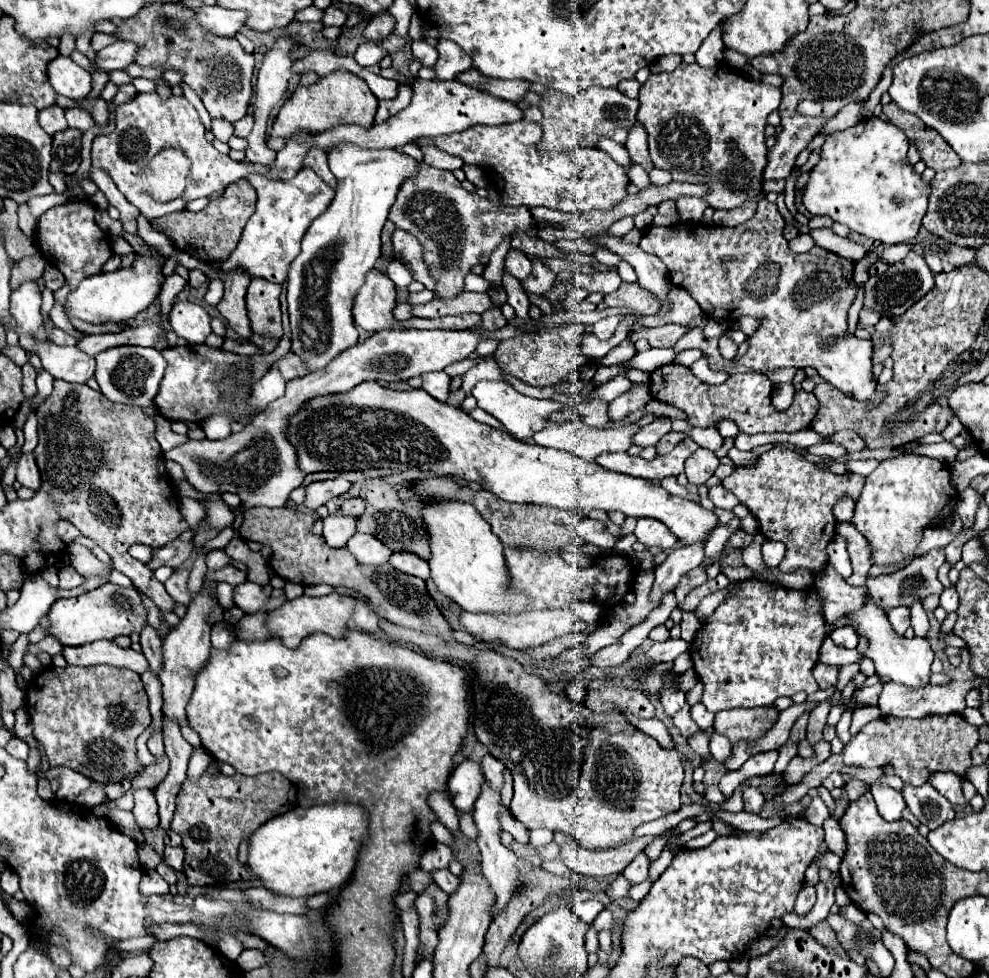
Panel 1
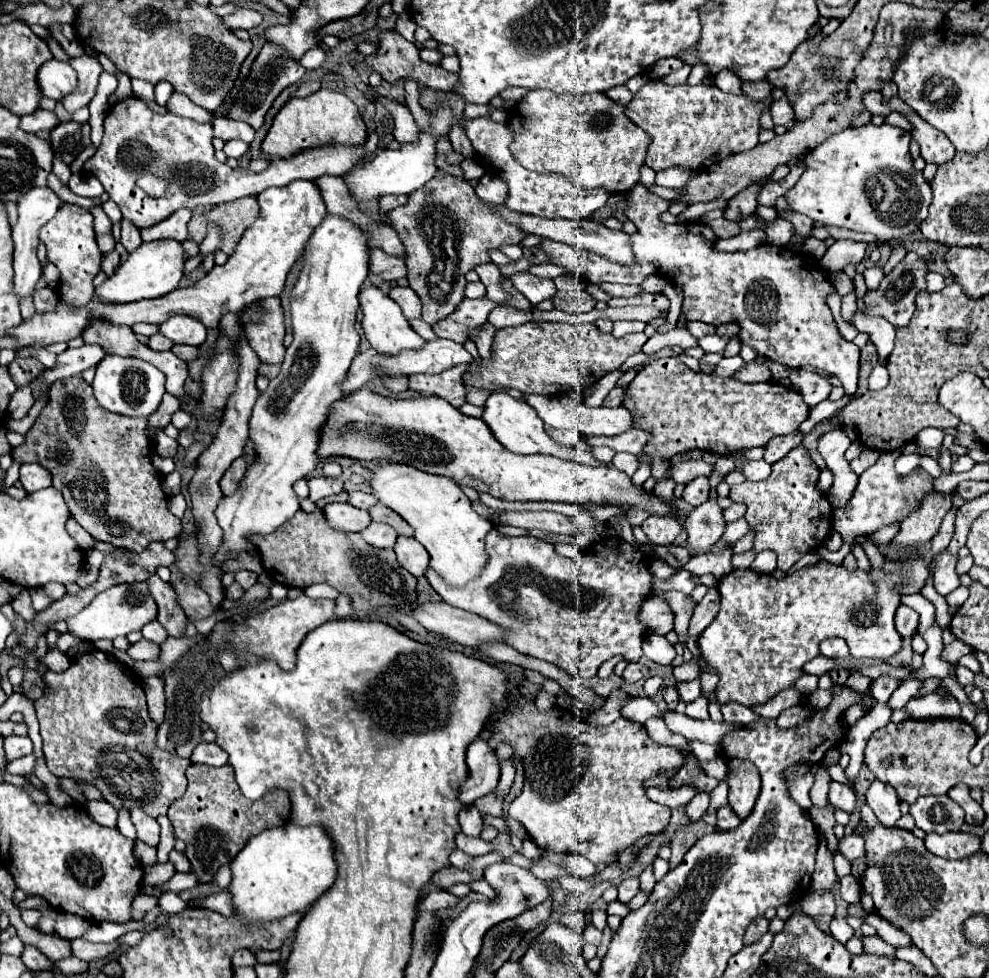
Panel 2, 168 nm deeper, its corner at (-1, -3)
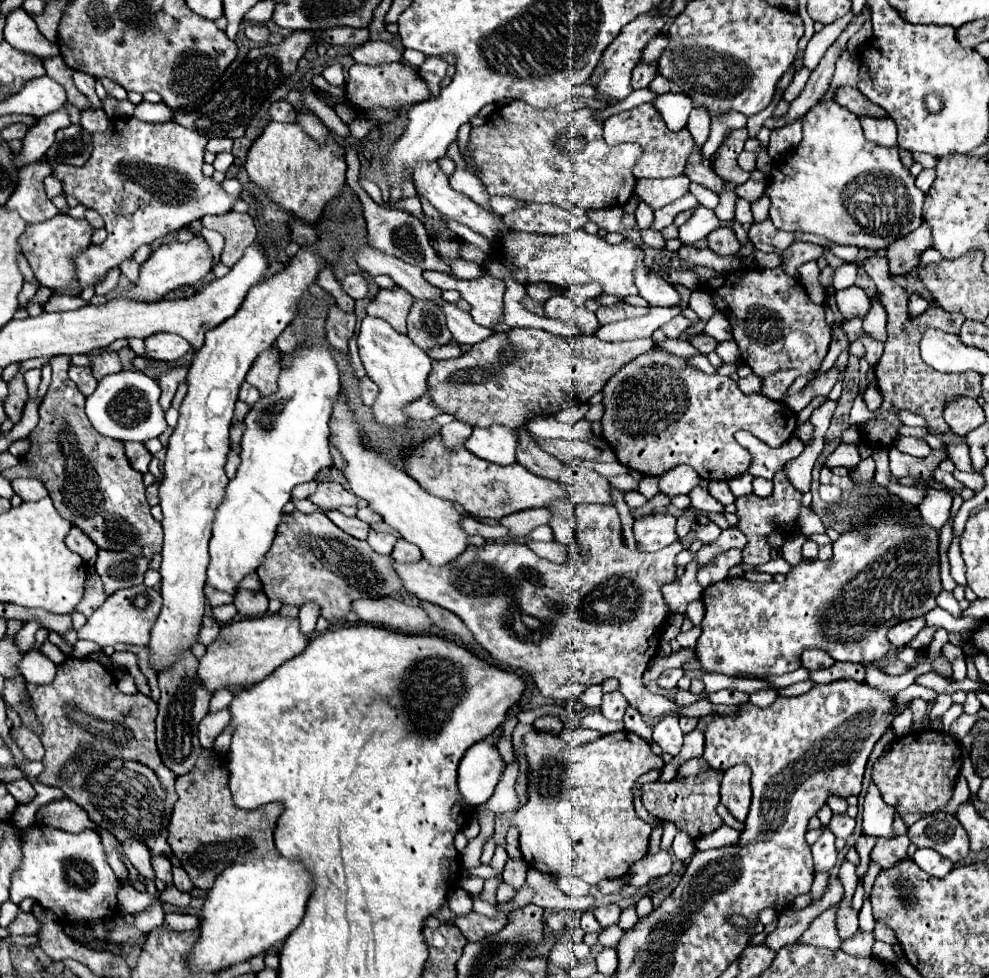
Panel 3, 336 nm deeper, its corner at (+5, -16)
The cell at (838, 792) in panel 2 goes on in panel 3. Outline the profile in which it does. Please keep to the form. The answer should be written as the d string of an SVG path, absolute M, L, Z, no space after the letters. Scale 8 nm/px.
M840 814L840 816L832 816L830 820L830 830L834 832L834 836L846 840L852 832L854 832L854 826L856 826L856 820L850 818L848 814Z

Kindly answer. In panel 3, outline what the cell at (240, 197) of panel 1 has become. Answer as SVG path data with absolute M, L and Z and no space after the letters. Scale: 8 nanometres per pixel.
M226 212L224 216L204 216L200 222L224 236L222 262L228 266L234 266L244 254L244 248L256 240L256 228L248 214Z

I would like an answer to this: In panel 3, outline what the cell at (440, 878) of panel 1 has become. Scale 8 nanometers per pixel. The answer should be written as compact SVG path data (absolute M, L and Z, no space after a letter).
M456 888L456 890L452 890L448 894L448 906L450 906L450 910L454 914L464 916L464 914L470 914L472 912L472 898L462 888Z

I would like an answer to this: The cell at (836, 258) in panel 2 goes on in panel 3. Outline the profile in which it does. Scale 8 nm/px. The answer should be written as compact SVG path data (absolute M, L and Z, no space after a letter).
M846 262L844 266L840 266L834 272L834 288L836 290L844 290L844 288L854 286L854 280L856 280L856 266L854 264Z

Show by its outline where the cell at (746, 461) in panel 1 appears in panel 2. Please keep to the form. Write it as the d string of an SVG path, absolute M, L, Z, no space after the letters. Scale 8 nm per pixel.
M764 459L758 461L744 461L742 463L742 475L746 475L746 479L750 481L762 481L770 475L770 465Z

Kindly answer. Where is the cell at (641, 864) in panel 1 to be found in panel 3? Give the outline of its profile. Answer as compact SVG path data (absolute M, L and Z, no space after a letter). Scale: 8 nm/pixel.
M608 904L608 906L600 906L600 908L594 908L592 912L596 916L596 920L600 922L600 926L612 926L612 924L618 924L618 918L620 918L620 906L618 904Z

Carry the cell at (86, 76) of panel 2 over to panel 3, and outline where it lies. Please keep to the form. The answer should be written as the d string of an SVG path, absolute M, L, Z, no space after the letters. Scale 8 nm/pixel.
M60 108L58 112L52 112L44 118L40 118L38 124L32 126L28 130L28 134L24 136L20 154L12 154L14 156L12 162L18 168L22 168L26 164L42 160L44 154L48 152L48 148L54 144L54 132L58 128L66 128L68 124L70 124L70 120L68 120L68 114L66 114L66 108Z

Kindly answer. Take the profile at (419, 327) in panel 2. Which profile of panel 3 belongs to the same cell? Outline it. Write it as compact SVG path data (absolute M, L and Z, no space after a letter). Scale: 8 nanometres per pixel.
M446 344L446 346L436 346L436 348L428 350L428 356L434 360L448 360L448 358L462 356L462 350L458 344Z

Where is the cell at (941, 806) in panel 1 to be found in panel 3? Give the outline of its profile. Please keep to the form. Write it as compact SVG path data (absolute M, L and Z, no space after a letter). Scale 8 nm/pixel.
M950 814L926 816L910 826L908 834L918 848L932 848L954 864L962 862L970 852L970 840L966 830L956 820L956 816Z

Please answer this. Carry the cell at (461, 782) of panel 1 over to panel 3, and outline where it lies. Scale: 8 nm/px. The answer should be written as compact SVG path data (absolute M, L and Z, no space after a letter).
M484 740L466 750L458 768L458 788L468 804L480 806L490 800L506 764L494 744Z

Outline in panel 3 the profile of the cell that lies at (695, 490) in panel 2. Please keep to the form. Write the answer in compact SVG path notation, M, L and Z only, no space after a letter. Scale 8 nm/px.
M686 508L684 510L684 514L678 518L678 522L676 522L676 534L678 534L678 540L682 542L690 532L692 532L692 528L696 526L696 514L694 514L694 508Z

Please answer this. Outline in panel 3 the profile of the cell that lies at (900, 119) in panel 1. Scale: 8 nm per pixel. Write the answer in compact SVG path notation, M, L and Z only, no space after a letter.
M840 86L834 90L834 100L840 102L840 106L848 108L856 116L872 116L872 118L882 118L886 116L884 110L876 104L872 104L862 92L858 92L852 86Z

